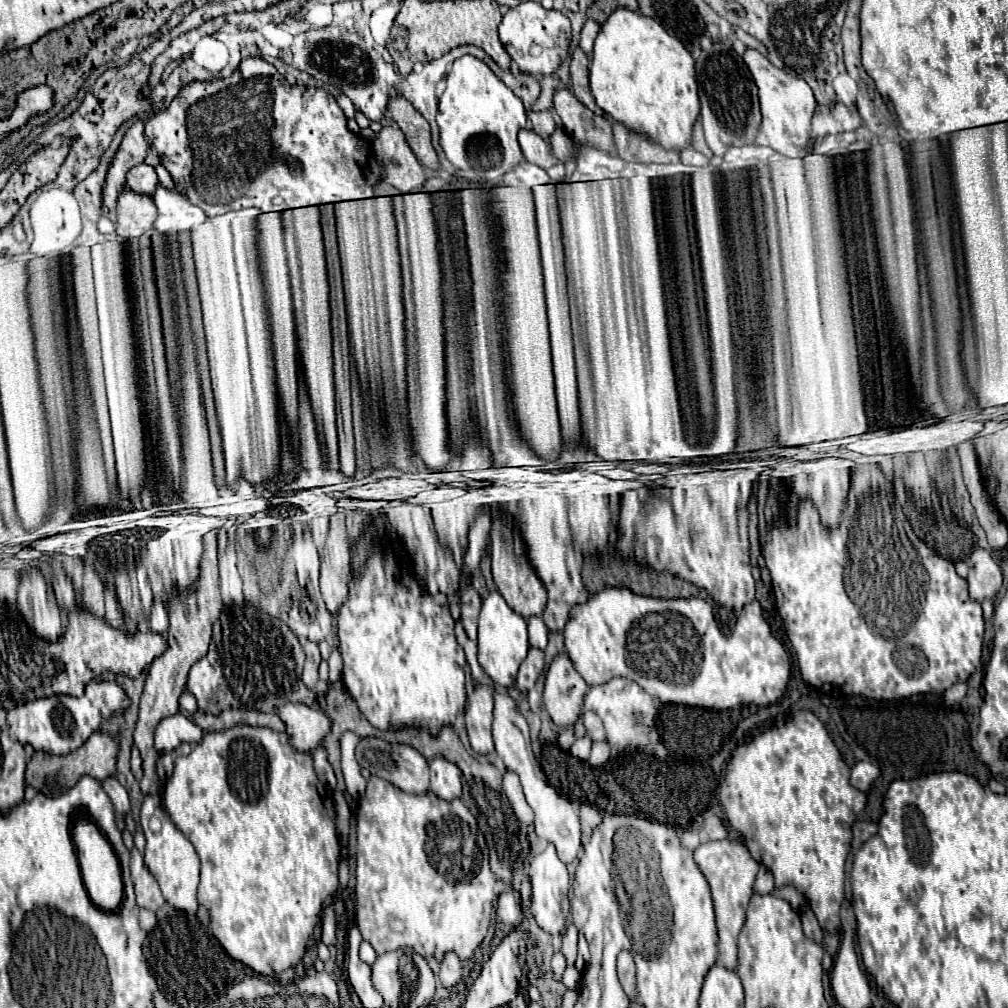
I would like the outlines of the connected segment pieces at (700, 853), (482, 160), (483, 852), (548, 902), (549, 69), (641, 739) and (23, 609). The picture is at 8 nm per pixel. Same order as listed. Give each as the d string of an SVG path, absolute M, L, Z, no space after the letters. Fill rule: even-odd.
M732 839L702 843L694 851L694 859L696 859L700 871L704 873L704 877L710 883L710 889L712 889L716 927L718 927L718 961L728 969L736 969L736 943L738 943L740 929L744 925L748 901L754 893L752 887L754 887L754 879L756 879L760 865L750 855L750 851L746 849L744 843L732 841Z
M464 55L452 63L446 75L446 89L438 101L436 121L440 127L440 145L458 169L474 169L486 179L500 179L524 159L516 135L526 127L526 109L520 97L484 61L472 55Z
M372 775L368 779L366 793L359 801L356 825L358 845L354 905L356 926L362 933L362 939L372 943L378 955L408 947L420 953L422 957L434 955L436 959L442 959L446 951L454 951L462 961L468 959L486 937L496 899L496 881L492 879L492 873L488 869L488 849L468 807L460 799L446 802L438 799L434 793L410 795L402 789L396 789L392 783ZM452 815L454 837L448 829L438 829L438 841L432 843L430 839L430 843L426 843L428 831L432 837L432 825L440 819L446 821ZM444 839L454 839L454 845L446 845Z
M548 845L544 851L536 853L530 859L528 865L528 881L532 887L530 893L530 905L528 911L534 917L534 921L550 935L562 935L566 929L566 917L570 913L570 901L568 901L568 891L570 891L570 875L566 865L558 859L556 849L552 845Z
M526 1L510 9L500 23L500 41L520 71L534 77L554 73L570 47L570 21L560 11L548 11L540 3Z
M614 677L604 685L590 687L590 691L584 697L582 709L584 711L592 709L600 715L600 719L604 721L604 727L606 727L606 739L620 753L628 751L630 747L636 747L636 745L644 747L644 743L648 741L648 735L644 735L644 733L652 729L654 715L656 715L656 705L654 705L652 697L648 693L644 693L634 681L628 681L622 677Z
M30 569L18 587L18 609L28 627L46 641L58 641L62 635L60 611L56 599L38 569Z

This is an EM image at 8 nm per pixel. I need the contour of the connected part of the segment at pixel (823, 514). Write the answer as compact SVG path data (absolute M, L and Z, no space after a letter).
M827 457L812 461L792 461L784 459L773 469L771 477L784 479L792 492L801 494L802 499L810 499L816 505L822 525L836 527L840 521L840 511L844 507L844 499L848 493L848 482L850 482L850 469L854 462L837 457Z

